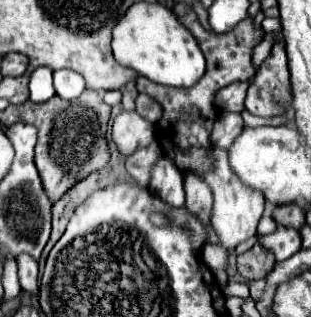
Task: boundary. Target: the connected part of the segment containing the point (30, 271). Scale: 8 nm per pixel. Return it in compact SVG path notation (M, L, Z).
M21 253L21 257L17 257L17 263L19 263L19 283L21 283L23 291L37 295L39 293L37 261L33 261L33 257L29 257L27 253Z

